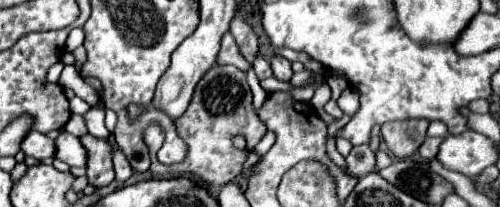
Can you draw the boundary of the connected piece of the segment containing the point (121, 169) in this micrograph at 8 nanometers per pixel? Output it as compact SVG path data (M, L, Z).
M113 147L113 163L115 163L115 181L127 181L131 177L131 165L117 147Z

